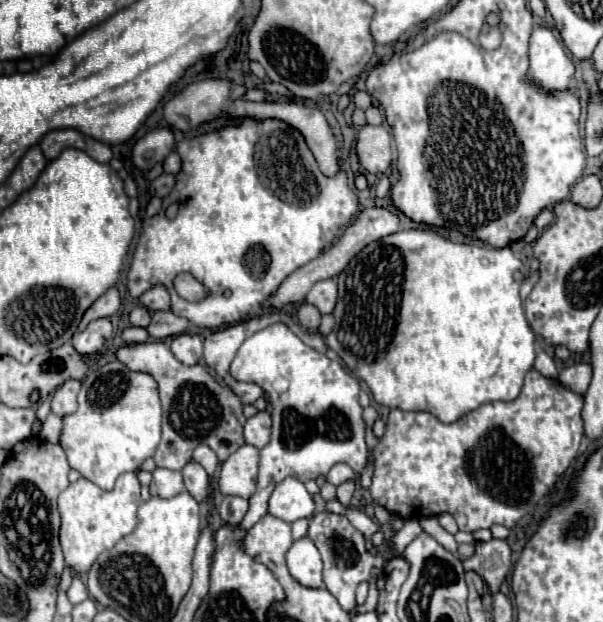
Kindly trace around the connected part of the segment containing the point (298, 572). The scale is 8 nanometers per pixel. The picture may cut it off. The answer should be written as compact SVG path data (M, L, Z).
M302 538L288 550L288 570L306 588L322 588L322 558L310 538Z

